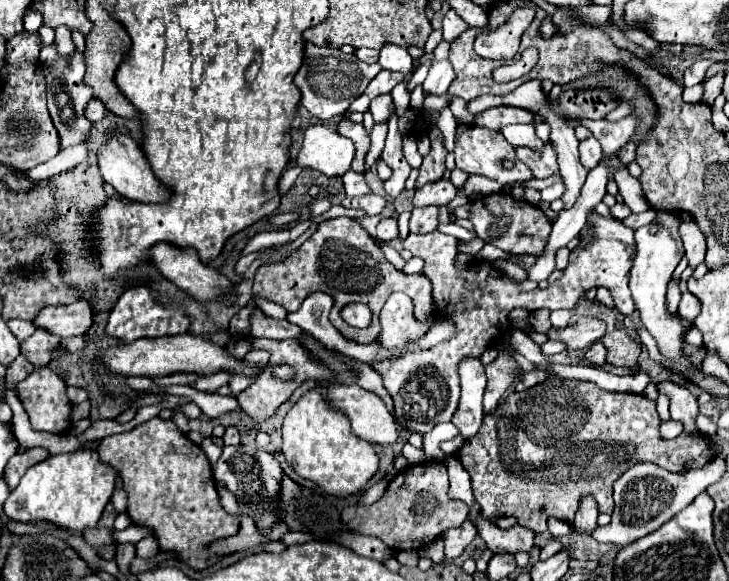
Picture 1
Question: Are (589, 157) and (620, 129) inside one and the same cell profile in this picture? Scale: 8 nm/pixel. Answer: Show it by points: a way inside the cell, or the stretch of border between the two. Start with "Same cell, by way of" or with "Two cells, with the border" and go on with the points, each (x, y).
Two cells, with the border (593, 135), (601, 145), (603, 156)

